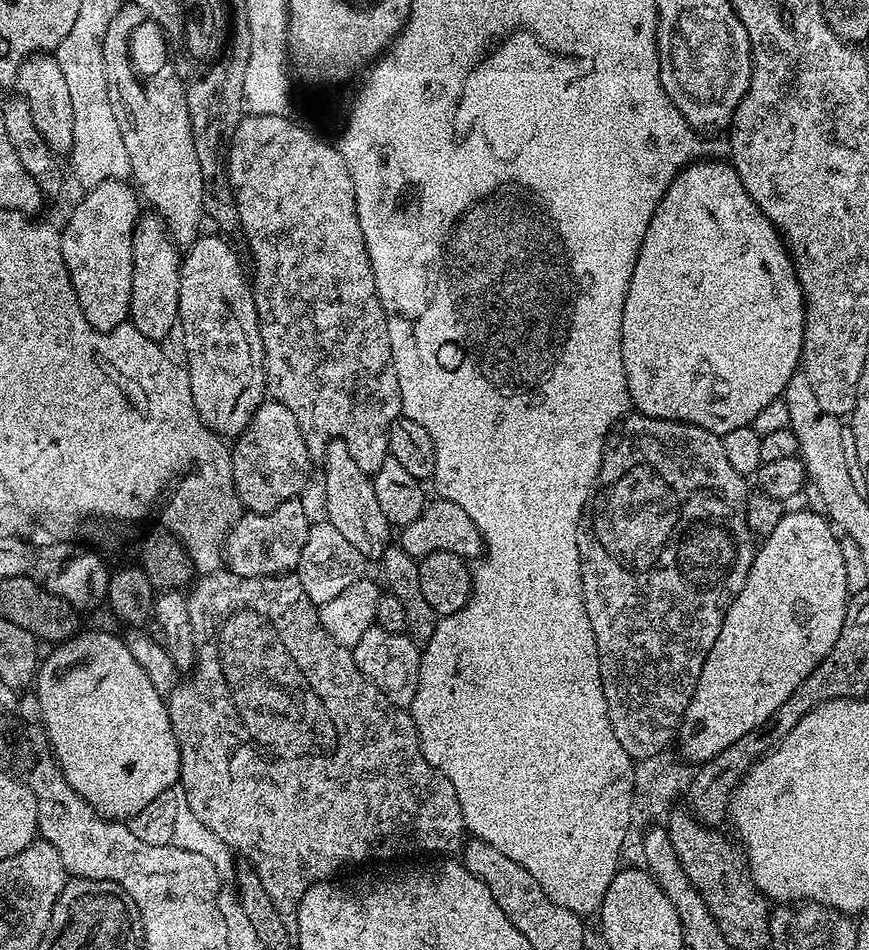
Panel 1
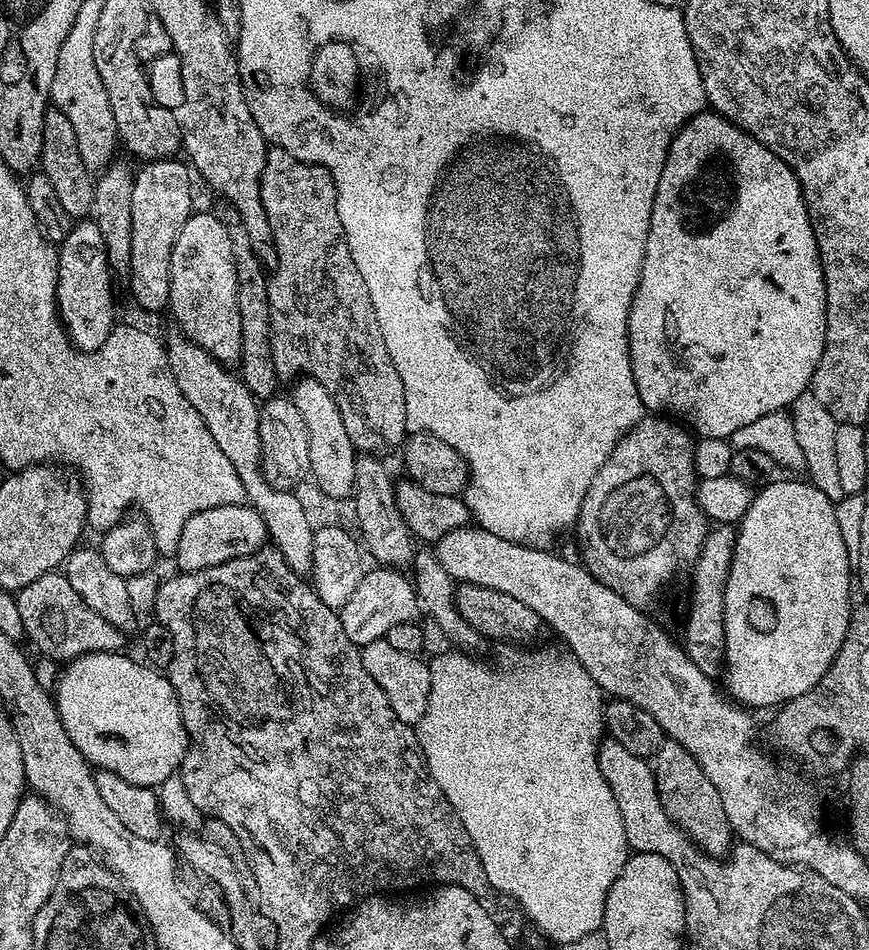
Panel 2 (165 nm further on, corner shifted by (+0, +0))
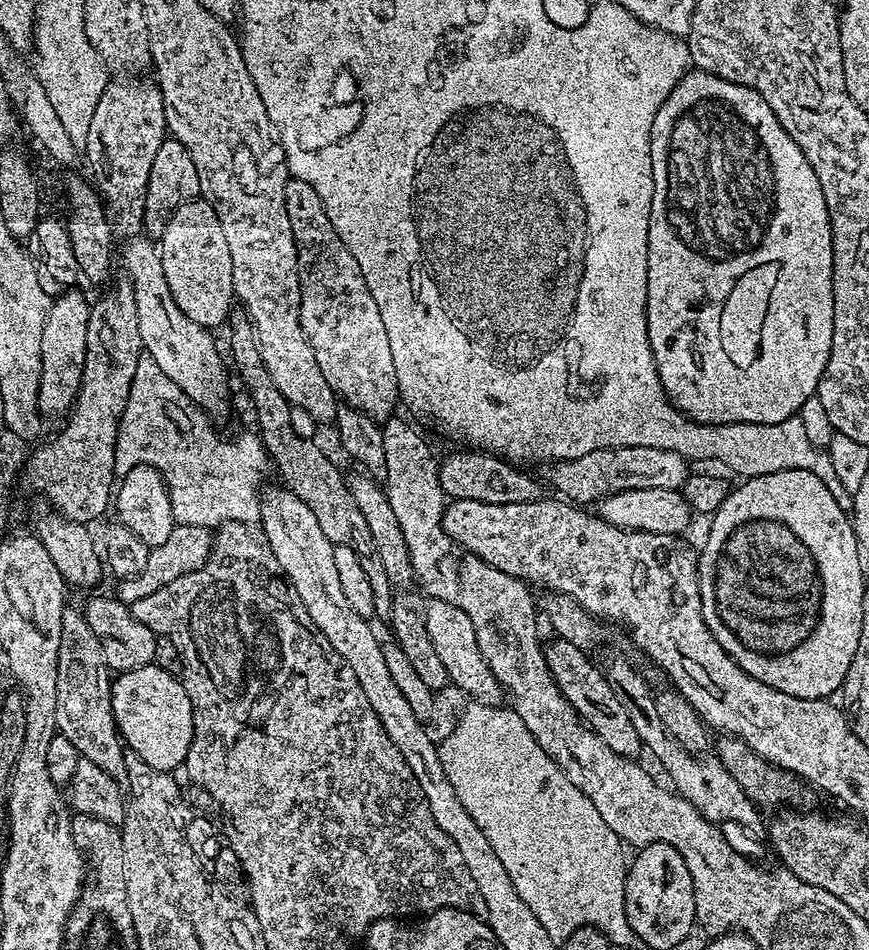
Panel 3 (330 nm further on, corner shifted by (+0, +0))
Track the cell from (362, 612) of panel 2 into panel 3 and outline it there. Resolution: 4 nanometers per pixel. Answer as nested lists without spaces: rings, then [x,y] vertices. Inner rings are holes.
[[[429,599],[427,603],[428,605],[422,608],[426,634],[430,634],[430,642],[434,642],[434,650],[438,650],[438,658],[442,658],[442,666],[446,666],[449,681],[453,685],[457,684],[462,691],[476,696],[472,698],[484,698],[480,696],[492,696],[495,692],[499,693],[501,691],[500,683],[494,678],[494,674],[486,666],[482,654],[478,650],[478,638],[474,634],[474,622],[470,622],[470,618],[466,618],[466,614],[462,610],[458,610],[458,606],[450,606],[450,602]]]

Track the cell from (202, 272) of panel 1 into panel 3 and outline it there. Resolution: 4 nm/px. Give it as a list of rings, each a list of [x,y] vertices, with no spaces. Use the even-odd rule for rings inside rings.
[[[203,198],[178,206],[158,238],[158,247],[162,270],[170,285],[170,294],[174,294],[174,302],[178,302],[178,310],[182,310],[190,322],[198,322],[198,326],[209,330],[216,330],[223,320],[225,323],[234,311],[232,263],[226,234],[222,234],[222,222],[218,222],[218,214],[214,214],[212,207]]]

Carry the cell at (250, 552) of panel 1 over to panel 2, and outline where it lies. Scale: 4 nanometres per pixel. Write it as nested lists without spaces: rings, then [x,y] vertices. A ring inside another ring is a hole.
[[[227,504],[214,506],[210,510],[202,510],[194,514],[182,526],[182,534],[174,553],[177,569],[180,572],[197,572],[203,568],[213,568],[243,556],[257,552],[269,543],[266,522],[256,513],[256,509],[243,504]]]

